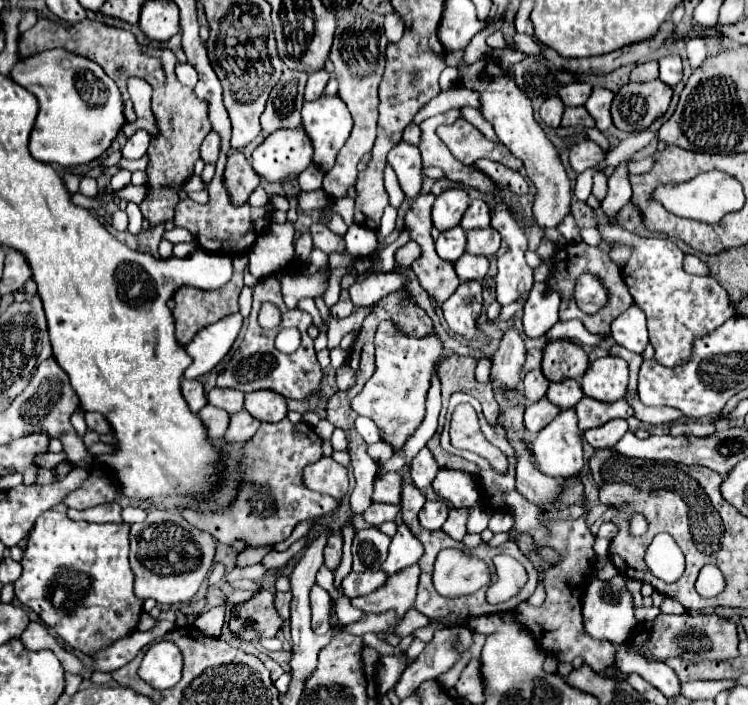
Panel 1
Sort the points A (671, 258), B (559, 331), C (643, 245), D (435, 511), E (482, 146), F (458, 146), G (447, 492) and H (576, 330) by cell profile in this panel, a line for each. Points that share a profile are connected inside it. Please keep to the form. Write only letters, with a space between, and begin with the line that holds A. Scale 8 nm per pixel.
A C
B H
D
E F
G

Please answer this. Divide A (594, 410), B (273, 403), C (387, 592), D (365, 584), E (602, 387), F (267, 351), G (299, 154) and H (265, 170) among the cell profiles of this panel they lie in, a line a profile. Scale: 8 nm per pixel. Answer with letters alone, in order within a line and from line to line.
A
B
C
D
E
F
G H

